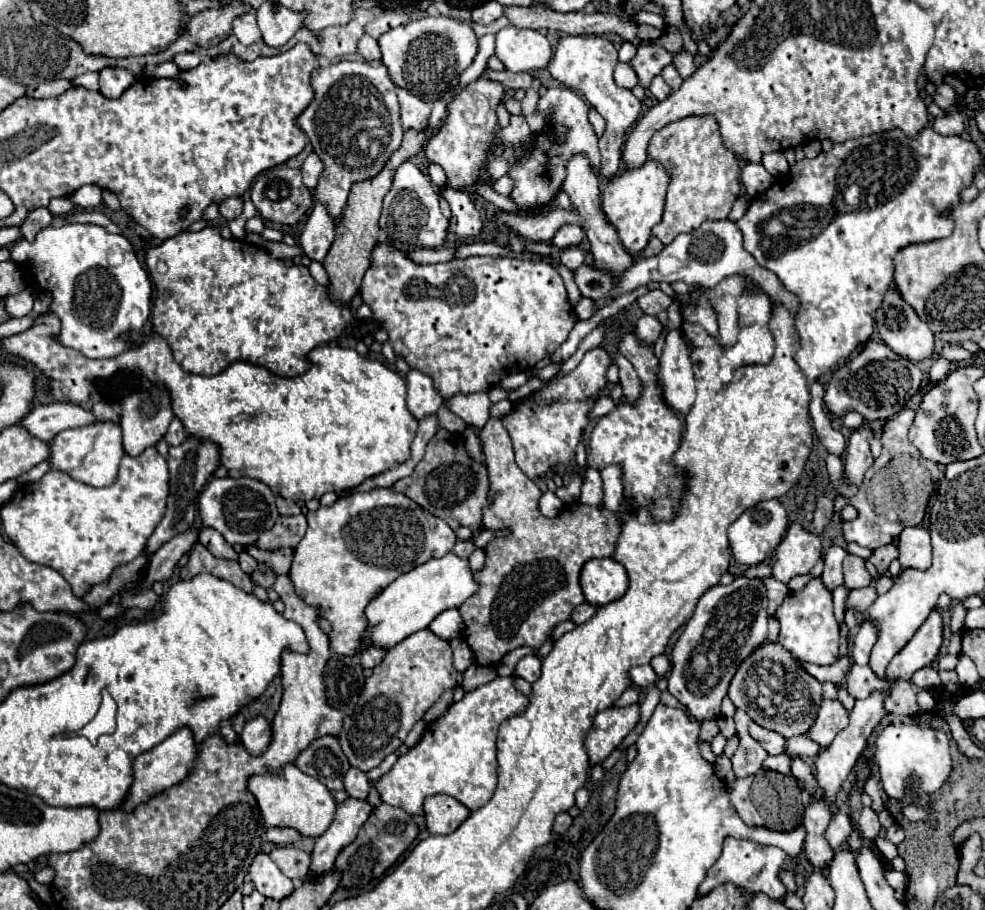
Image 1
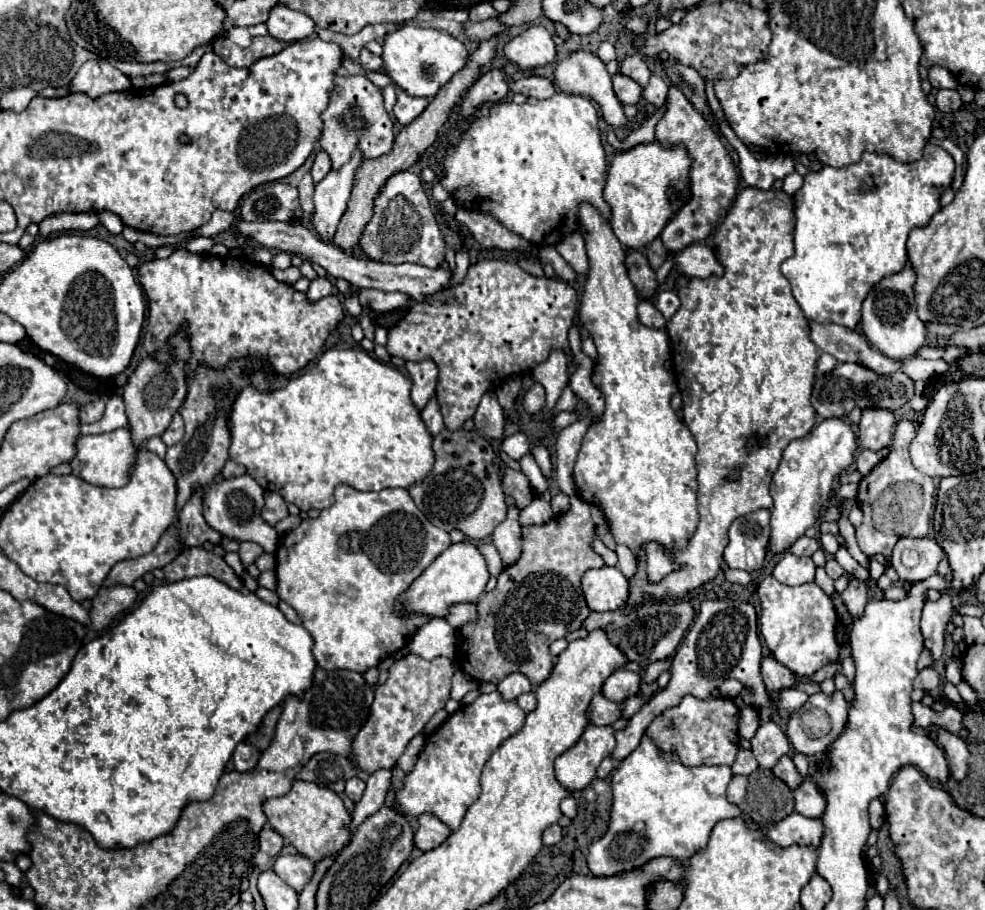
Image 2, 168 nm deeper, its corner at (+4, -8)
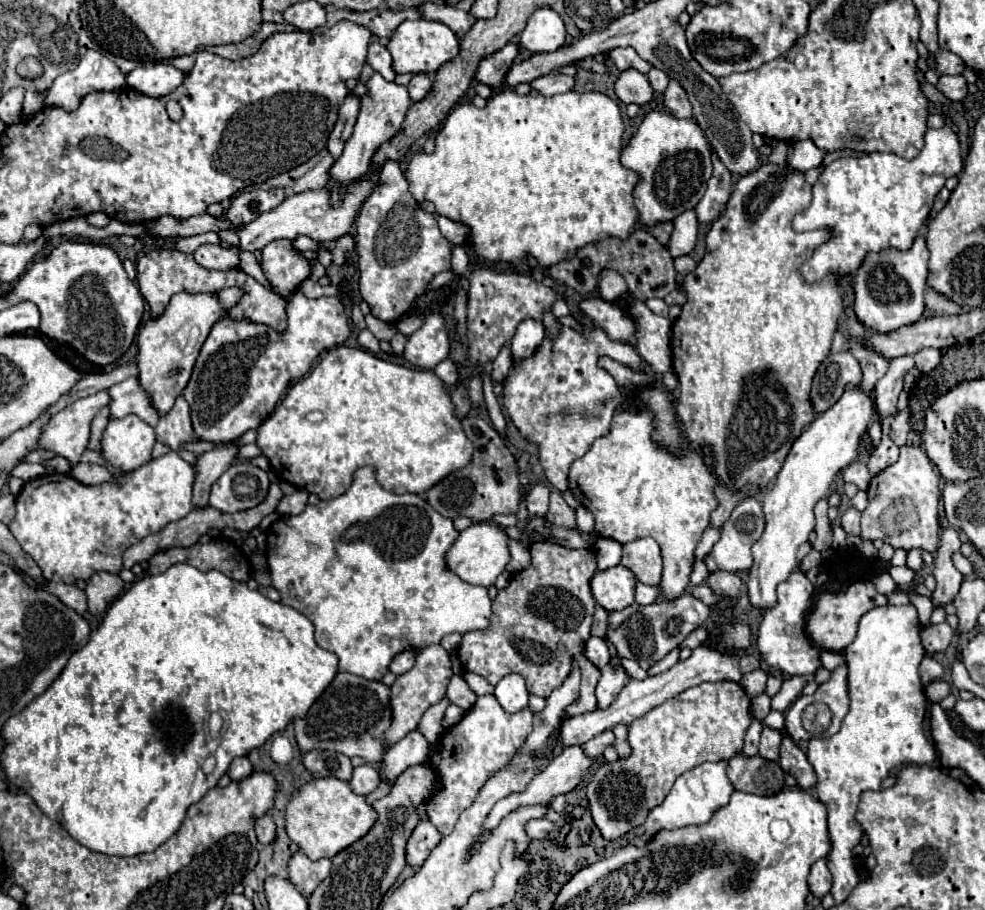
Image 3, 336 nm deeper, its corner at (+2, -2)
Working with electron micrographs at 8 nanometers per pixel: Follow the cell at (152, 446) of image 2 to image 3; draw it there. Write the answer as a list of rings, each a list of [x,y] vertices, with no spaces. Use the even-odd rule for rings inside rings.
[[[130,376],[110,386],[108,394],[110,394],[110,420],[124,418],[126,414],[136,414],[152,428],[158,424],[158,414],[154,412],[154,408],[150,408],[150,400],[146,400],[146,392],[138,388],[136,376]]]

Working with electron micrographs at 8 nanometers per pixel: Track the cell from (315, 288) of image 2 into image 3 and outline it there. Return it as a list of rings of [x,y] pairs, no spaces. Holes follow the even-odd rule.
[[[296,292],[294,298],[288,302],[286,312],[288,312],[288,328],[282,334],[264,324],[252,324],[244,320],[236,322],[224,318],[214,324],[212,332],[208,334],[200,350],[192,378],[184,390],[184,398],[190,404],[196,440],[232,442],[240,438],[246,430],[256,428],[262,422],[262,418],[274,410],[290,380],[302,378],[312,368],[314,360],[320,356],[322,350],[344,344],[344,340],[350,336],[348,316],[344,314],[344,306],[338,298],[326,298],[326,296],[306,298],[302,292]]]

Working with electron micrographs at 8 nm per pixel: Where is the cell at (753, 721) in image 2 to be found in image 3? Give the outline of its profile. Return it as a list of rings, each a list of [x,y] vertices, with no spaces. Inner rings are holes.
[[[762,692],[762,694],[758,694],[758,696],[752,698],[750,712],[752,712],[752,718],[754,718],[754,720],[760,720],[760,722],[762,722],[762,720],[766,718],[766,714],[770,712],[770,710],[768,710],[768,694],[766,694],[766,692]]]

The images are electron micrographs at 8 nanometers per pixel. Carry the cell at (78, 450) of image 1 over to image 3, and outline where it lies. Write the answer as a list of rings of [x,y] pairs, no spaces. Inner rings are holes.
[[[126,416],[108,422],[100,440],[100,454],[110,466],[134,472],[150,460],[154,442],[154,428],[138,416]]]

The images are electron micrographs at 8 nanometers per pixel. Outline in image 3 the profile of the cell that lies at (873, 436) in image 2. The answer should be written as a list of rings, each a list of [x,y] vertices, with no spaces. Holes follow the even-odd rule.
[[[902,356],[894,358],[890,362],[890,368],[882,380],[878,380],[874,388],[874,406],[880,418],[888,418],[896,414],[898,406],[898,396],[902,392],[902,376],[914,366],[912,356]]]

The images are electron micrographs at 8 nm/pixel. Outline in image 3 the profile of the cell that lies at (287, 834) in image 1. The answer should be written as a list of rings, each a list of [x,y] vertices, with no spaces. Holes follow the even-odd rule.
[[[264,814],[262,818],[256,820],[256,834],[260,844],[270,844],[276,838],[276,824],[270,814]]]

